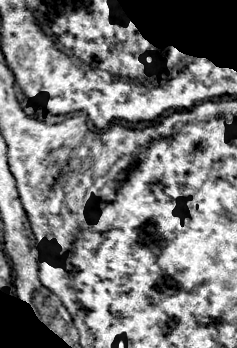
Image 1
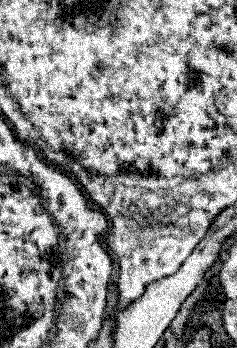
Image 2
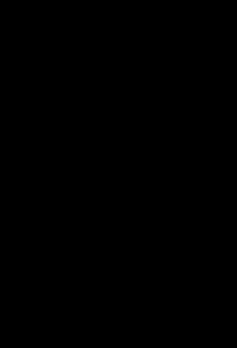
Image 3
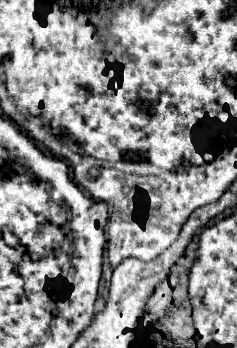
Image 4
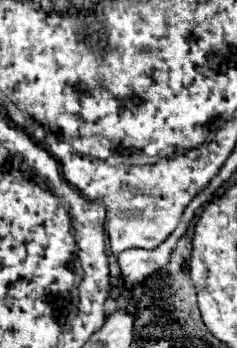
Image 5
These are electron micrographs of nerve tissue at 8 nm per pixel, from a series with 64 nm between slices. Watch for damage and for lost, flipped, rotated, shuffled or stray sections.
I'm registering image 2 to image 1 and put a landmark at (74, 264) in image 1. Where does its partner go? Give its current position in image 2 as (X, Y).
(222, 163)

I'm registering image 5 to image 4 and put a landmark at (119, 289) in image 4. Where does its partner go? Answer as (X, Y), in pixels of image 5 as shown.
(126, 282)

